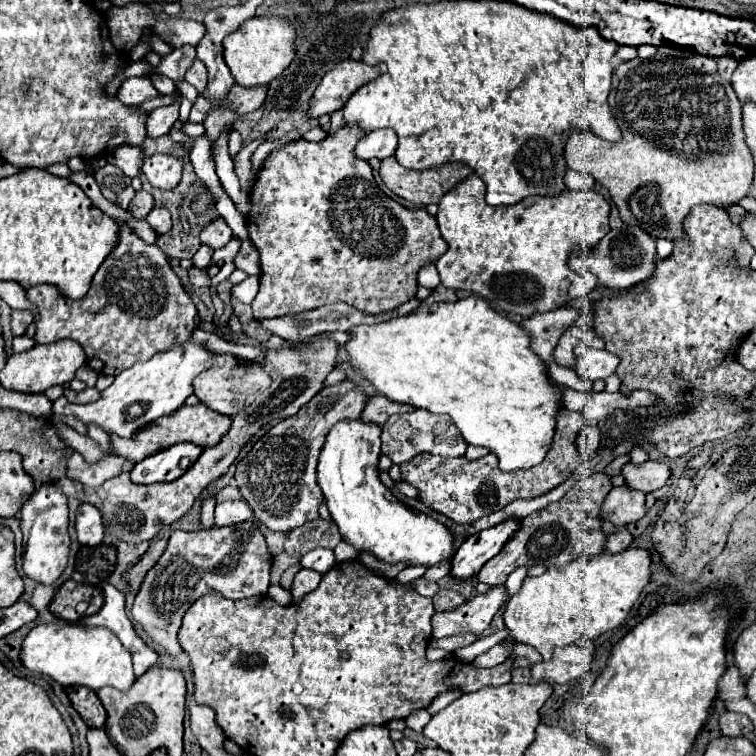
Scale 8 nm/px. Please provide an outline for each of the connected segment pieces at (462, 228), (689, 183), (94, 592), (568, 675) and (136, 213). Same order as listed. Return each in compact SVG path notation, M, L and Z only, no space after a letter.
M472 173L464 181L460 181L454 189L450 189L438 203L436 221L444 241L448 243L448 251L436 261L444 287L476 293L478 297L486 299L492 307L522 317L528 317L532 313L546 313L558 309L560 303L590 295L590 291L596 287L596 279L584 283L584 279L566 265L566 257L572 245L578 243L586 249L592 249L610 231L608 227L610 205L598 191L566 189L554 197L534 195L522 199L516 205L498 205L498 207L486 203L484 191L486 191L484 181L476 173Z
M656 55L654 59L650 61L642 61L642 59L634 59L634 61L624 61L620 63L616 69L614 69L614 77L618 79L618 85L616 85L616 113L614 113L614 119L620 127L620 133L622 133L622 139L620 141L606 141L606 139L600 139L598 135L590 133L590 131L578 131L578 133L572 133L566 141L566 147L564 147L564 157L566 157L566 163L570 169L576 169L576 171L582 171L586 175L592 175L596 181L600 181L608 191L610 191L610 197L614 201L614 205L618 207L618 213L620 213L620 219L626 223L626 225L636 225L640 229L644 229L648 235L652 237L664 237L664 239L682 239L684 233L682 233L682 221L684 217L690 213L690 209L698 203L710 203L710 205L716 205L716 207L728 207L728 205L734 205L738 203L750 189L752 185L752 155L746 147L746 141L744 141L744 133L742 133L742 113L740 113L740 101L732 89L732 83L724 81L718 73L702 73L698 69L688 69L686 65L680 63L680 59L674 59L674 57L666 57L666 55Z
M66 581L60 585L60 589L54 593L54 599L50 603L52 615L66 619L66 621L78 621L80 615L76 613L76 605L80 601L90 603L90 609L86 609L84 615L92 615L102 607L102 589L86 583L76 583L76 581Z
M578 645L556 647L550 661L540 661L532 665L532 679L568 683L582 678L588 672L592 659L593 654Z
M138 191L132 199L132 205L128 207L128 213L136 219L144 219L152 211L152 207L154 207L152 195L148 191Z

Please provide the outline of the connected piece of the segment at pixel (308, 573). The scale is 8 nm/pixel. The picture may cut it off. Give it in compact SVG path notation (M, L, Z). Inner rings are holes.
M302 569L294 577L294 583L292 583L292 601L298 601L298 597L314 591L318 587L320 579L322 579L322 573L312 571L312 569Z

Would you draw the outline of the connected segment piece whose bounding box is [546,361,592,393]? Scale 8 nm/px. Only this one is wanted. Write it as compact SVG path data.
M550 361L550 363L546 363L546 371L548 371L550 379L558 385L566 385L566 387L578 389L582 393L592 393L592 383L584 381L582 377L576 377L574 369L568 369L568 367L562 367L562 365Z

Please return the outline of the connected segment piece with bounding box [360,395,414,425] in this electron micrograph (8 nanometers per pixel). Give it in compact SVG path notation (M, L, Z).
M374 395L366 401L366 407L360 415L360 421L364 423L374 423L374 425L384 425L386 419L394 413L408 413L412 411L414 407L412 405L396 405L392 401L388 401L386 397L380 397L380 395Z

